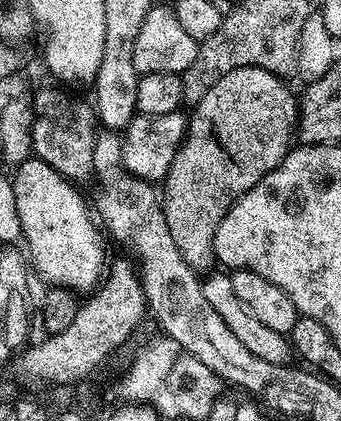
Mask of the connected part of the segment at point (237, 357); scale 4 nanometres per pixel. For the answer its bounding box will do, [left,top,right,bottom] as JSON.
[99,183,297,395]

